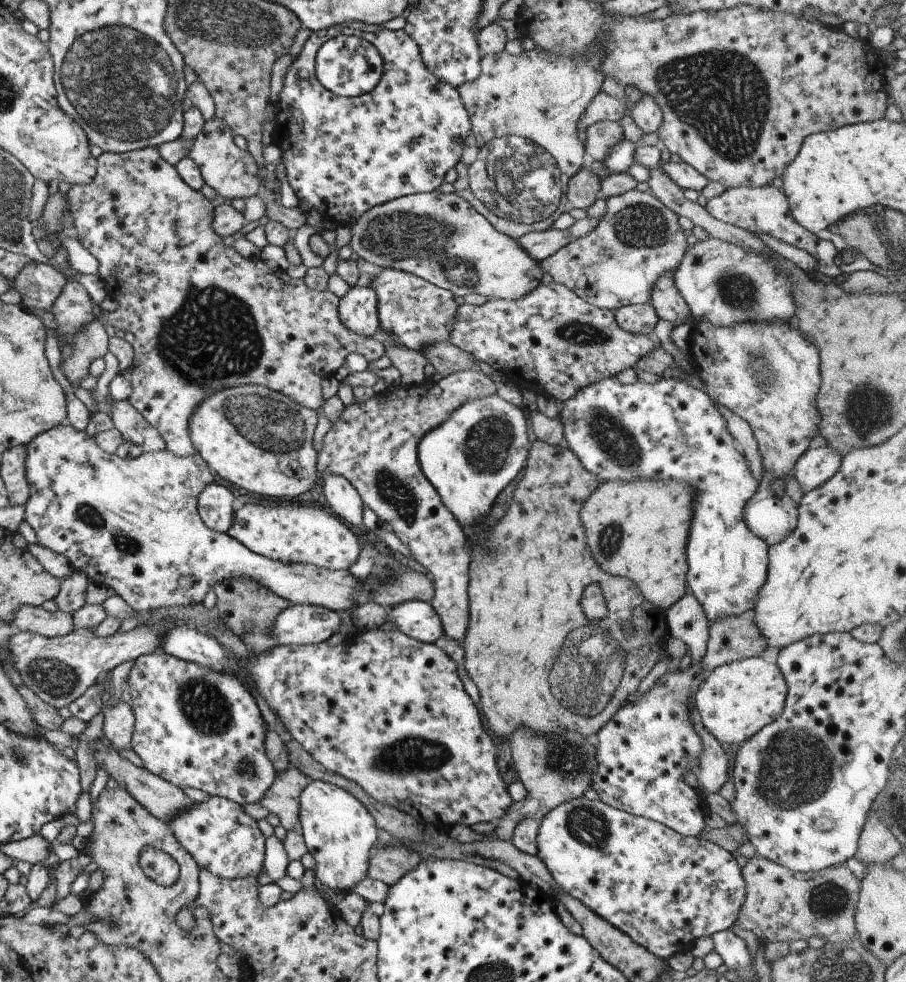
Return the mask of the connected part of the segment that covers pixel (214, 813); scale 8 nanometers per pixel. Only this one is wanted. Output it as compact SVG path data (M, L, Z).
M209 795L202 802L194 802L175 818L165 820L175 840L181 844L199 867L209 874L233 880L245 876L258 876L263 868L264 836L257 828L256 821L245 814L236 802Z

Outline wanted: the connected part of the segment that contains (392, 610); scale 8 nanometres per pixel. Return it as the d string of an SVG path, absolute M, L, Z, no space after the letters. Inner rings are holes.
M407 601L389 607L385 611L385 621L422 643L434 643L443 634L441 621L430 603Z

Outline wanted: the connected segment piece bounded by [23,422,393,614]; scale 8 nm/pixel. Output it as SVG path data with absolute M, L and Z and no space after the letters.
M59 423L25 444L29 498L25 502L23 521L35 532L36 544L65 556L73 571L83 572L89 583L110 588L140 614L147 614L155 608L197 604L213 586L235 576L251 578L291 605L317 605L339 614L369 602L369 592L387 576L393 580L393 570L389 572L384 565L373 568L365 582L359 582L347 569L319 568L307 563L283 564L247 550L229 535L209 530L197 514L197 494L207 484L213 484L211 473L197 453L178 457L163 449L142 452L133 460L123 460L115 453L101 450L85 430L75 430L68 423Z

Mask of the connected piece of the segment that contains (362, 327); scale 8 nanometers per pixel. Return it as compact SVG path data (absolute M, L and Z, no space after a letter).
M350 287L349 292L338 300L341 324L353 334L371 338L379 327L377 296L369 287Z

